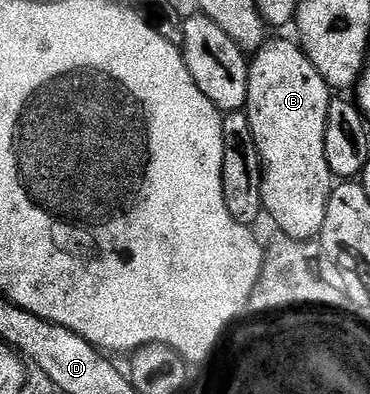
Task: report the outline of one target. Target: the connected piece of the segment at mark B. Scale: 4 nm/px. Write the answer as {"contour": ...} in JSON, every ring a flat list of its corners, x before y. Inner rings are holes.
{"contour":[[267,39,266,43,253,53,248,64,250,73,244,117,246,116,247,122,250,123,250,132,254,135,254,148,262,159,260,188,262,184,262,204,266,207,267,214,274,219,277,231,281,235,298,240,313,240,322,235,330,191,336,183,336,177,330,171,328,158,324,154,324,130,332,89,324,82,320,70,312,66,301,47,291,40]]}

